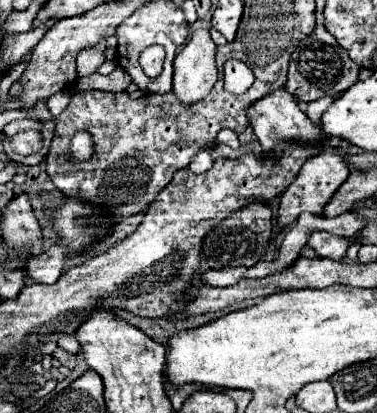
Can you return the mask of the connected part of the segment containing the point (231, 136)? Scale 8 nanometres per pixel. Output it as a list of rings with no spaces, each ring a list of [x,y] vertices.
[[[220,130],[216,140],[218,140],[218,144],[228,144],[228,146],[230,146],[230,148],[234,148],[234,150],[240,146],[238,136],[236,136],[232,130]]]

